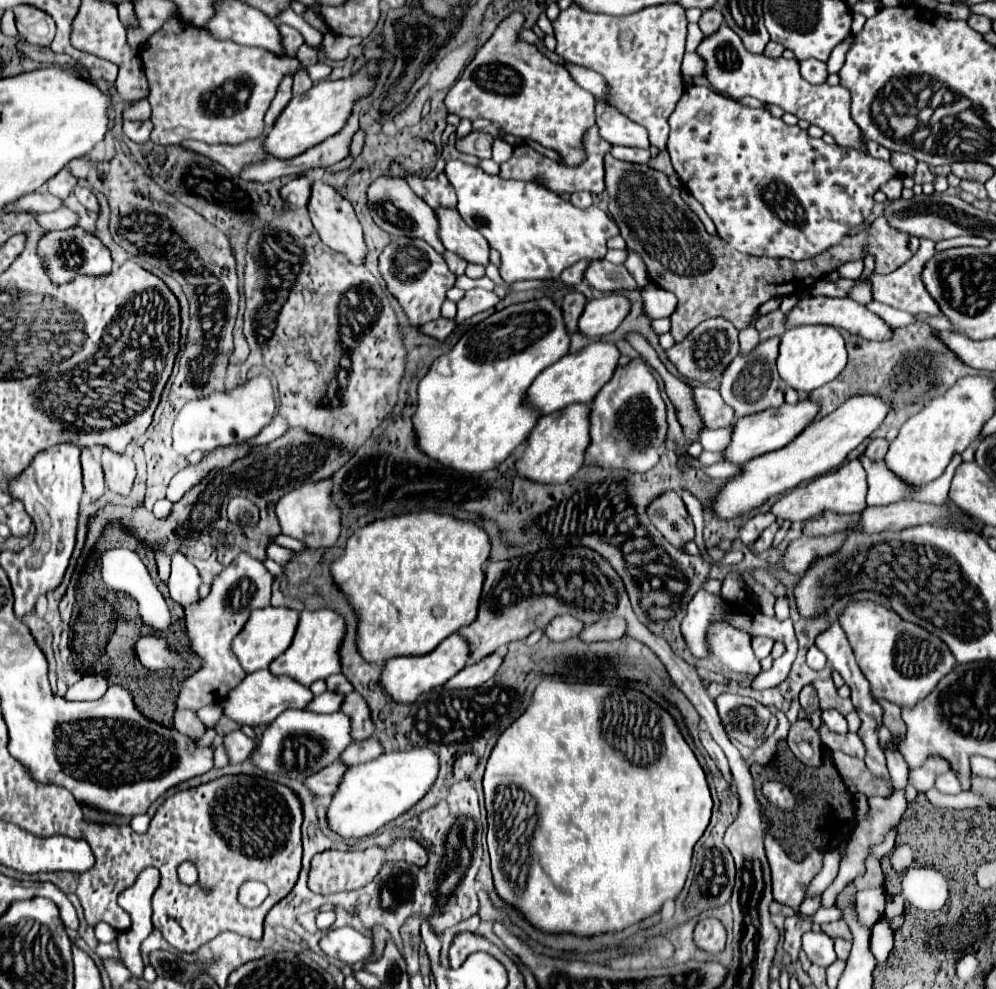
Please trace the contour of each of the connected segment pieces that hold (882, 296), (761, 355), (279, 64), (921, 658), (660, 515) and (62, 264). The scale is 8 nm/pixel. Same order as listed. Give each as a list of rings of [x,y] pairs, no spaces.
[[[921,239],[919,251],[915,253],[913,259],[909,259],[901,269],[889,273],[889,275],[869,275],[869,283],[871,283],[871,293],[875,301],[881,301],[885,305],[891,305],[895,309],[903,309],[909,311],[911,315],[919,315],[919,313],[929,313],[929,315],[939,315],[939,307],[937,303],[931,299],[931,295],[925,291],[925,285],[921,283],[921,267],[925,267],[925,263],[935,255],[935,243],[931,239]]]
[[[769,337],[761,341],[749,355],[737,355],[733,363],[725,369],[721,377],[721,397],[725,399],[727,405],[735,409],[735,417],[751,415],[765,411],[769,407],[781,407],[783,393],[785,393],[785,381],[781,375],[777,375],[777,351],[779,351],[779,337]]]
[[[171,19],[161,31],[151,35],[141,49],[145,77],[149,81],[149,103],[153,107],[151,141],[157,145],[175,145],[183,139],[197,139],[209,145],[237,145],[257,139],[265,133],[265,113],[275,97],[277,85],[287,73],[299,69],[297,59],[277,57],[259,47],[243,47],[233,41],[217,41],[205,29],[185,27],[179,19]]]
[[[851,601],[841,611],[839,623],[847,633],[859,669],[871,685],[871,693],[899,707],[913,707],[925,699],[957,665],[953,653],[937,635],[903,621],[893,609],[885,609],[875,601]]]
[[[665,491],[647,505],[647,517],[655,529],[675,547],[695,537],[691,515],[685,509],[683,499],[675,491]]]
[[[73,227],[67,231],[49,231],[39,243],[39,253],[45,259],[53,283],[67,283],[75,273],[103,275],[109,273],[113,265],[109,249],[93,233],[87,233],[83,227]]]

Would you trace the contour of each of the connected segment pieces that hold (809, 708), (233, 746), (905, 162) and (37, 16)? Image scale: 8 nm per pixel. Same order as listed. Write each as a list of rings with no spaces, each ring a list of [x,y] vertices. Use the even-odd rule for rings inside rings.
[[[813,685],[803,687],[801,691],[801,707],[807,715],[811,715],[813,711],[819,711],[819,699],[817,699],[817,691]]]
[[[233,731],[233,733],[225,735],[223,745],[225,745],[225,751],[227,751],[231,765],[243,763],[251,755],[251,751],[255,749],[255,741],[249,739],[247,735],[243,735],[241,731]]]
[[[891,151],[891,165],[893,165],[895,169],[899,169],[901,173],[909,173],[909,175],[913,175],[913,171],[915,171],[915,163],[917,163],[917,159],[913,159],[913,155]]]
[[[29,5],[13,7],[13,13],[15,13],[19,35],[23,35],[27,43],[41,47],[51,45],[55,37],[55,23],[51,15],[45,15],[45,11]]]

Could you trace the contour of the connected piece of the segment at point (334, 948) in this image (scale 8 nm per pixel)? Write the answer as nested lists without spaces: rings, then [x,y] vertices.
[[[341,927],[341,929],[329,929],[325,937],[319,941],[321,951],[327,957],[339,959],[347,965],[363,963],[371,955],[371,937],[361,935],[353,927]]]

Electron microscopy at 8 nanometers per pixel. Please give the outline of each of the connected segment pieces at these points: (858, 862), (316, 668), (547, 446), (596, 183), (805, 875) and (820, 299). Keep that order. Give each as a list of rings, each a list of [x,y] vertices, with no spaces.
[[[905,789],[894,791],[894,794],[889,799],[884,799],[883,797],[871,797],[871,799],[869,799],[869,811],[867,811],[867,815],[865,815],[865,821],[859,823],[859,827],[857,827],[855,833],[853,833],[853,839],[851,839],[849,845],[847,845],[847,857],[841,861],[839,875],[837,875],[837,879],[831,883],[831,887],[823,893],[823,907],[835,905],[837,893],[839,893],[849,881],[853,881],[857,875],[861,875],[861,873],[865,871],[863,859],[867,857],[867,849],[869,849],[873,843],[879,843],[879,839],[881,839],[883,833],[887,833],[891,827],[897,827],[899,825],[906,809],[907,801],[905,799]]]
[[[305,609],[301,613],[293,643],[289,645],[289,649],[283,655],[279,655],[269,665],[269,671],[273,675],[287,675],[305,687],[309,687],[317,679],[327,679],[329,675],[339,673],[341,667],[339,667],[337,649],[343,639],[343,629],[345,629],[345,621],[335,611],[331,611],[331,609],[317,609],[317,611]]]
[[[573,405],[565,407],[565,411],[557,411],[551,415],[539,417],[537,425],[531,429],[525,455],[515,461],[515,469],[521,477],[533,483],[559,485],[567,483],[583,465],[583,455],[589,445],[589,405]]]
[[[597,125],[589,127],[589,131],[585,131],[585,163],[579,163],[577,167],[569,167],[557,161],[547,159],[545,155],[537,153],[533,147],[529,145],[517,145],[511,159],[501,163],[499,167],[499,177],[501,179],[523,179],[523,181],[535,181],[539,179],[547,189],[555,191],[555,193],[575,193],[575,191],[589,191],[589,193],[603,193],[605,191],[605,181],[603,181],[603,155],[611,149],[609,143],[605,143],[605,139],[601,139],[597,135]]]
[[[765,823],[765,851],[773,875],[773,899],[777,903],[797,909],[805,899],[805,889],[809,881],[821,869],[823,853],[813,851],[801,863],[791,861],[785,855],[785,851],[779,849],[779,843],[767,833],[767,823]]]
[[[809,295],[801,297],[797,305],[787,313],[787,327],[797,327],[801,323],[823,323],[823,325],[833,325],[839,329],[847,329],[859,337],[865,337],[869,341],[879,341],[879,339],[889,339],[891,337],[891,327],[885,325],[875,313],[871,313],[865,305],[859,305],[857,301],[849,297],[825,297],[825,295]]]

